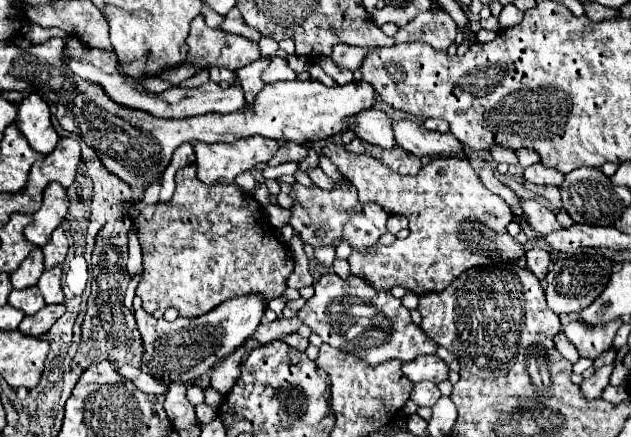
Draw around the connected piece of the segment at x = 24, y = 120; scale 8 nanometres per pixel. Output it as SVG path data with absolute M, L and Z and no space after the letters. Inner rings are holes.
M30 93L18 105L16 127L24 133L30 147L38 153L46 155L58 143L58 133L54 131L50 121L50 107L38 93Z

